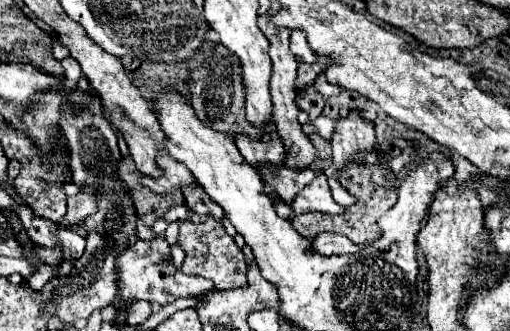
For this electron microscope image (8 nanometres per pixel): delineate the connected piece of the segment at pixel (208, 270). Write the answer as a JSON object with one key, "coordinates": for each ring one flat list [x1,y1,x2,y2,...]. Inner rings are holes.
{"coordinates":[[190,212,188,220,180,222,178,242,186,254,184,264,182,264,182,272,194,274,194,276,204,276,204,278,212,280,218,290,234,290,234,288,244,288,248,284,246,282,248,268,244,262,244,254,236,246,234,238,226,234,222,222,218,222,210,216,198,216,198,214],[196,218,198,218,198,222,196,222]]}

